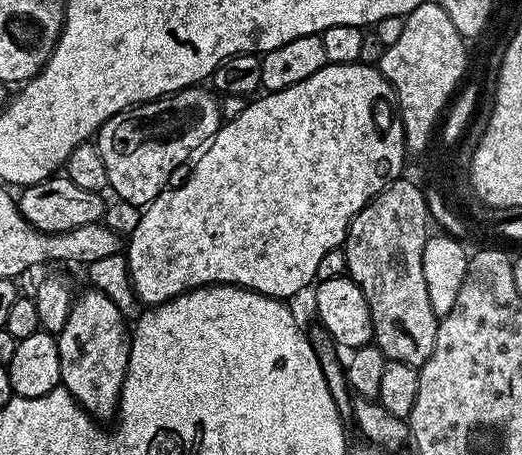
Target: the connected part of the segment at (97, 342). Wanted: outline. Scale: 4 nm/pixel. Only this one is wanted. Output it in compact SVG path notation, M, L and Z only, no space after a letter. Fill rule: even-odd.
M87 289L84 295L74 296L65 329L57 332L57 338L61 353L61 386L82 405L92 420L114 420L131 352L128 320L105 293Z

